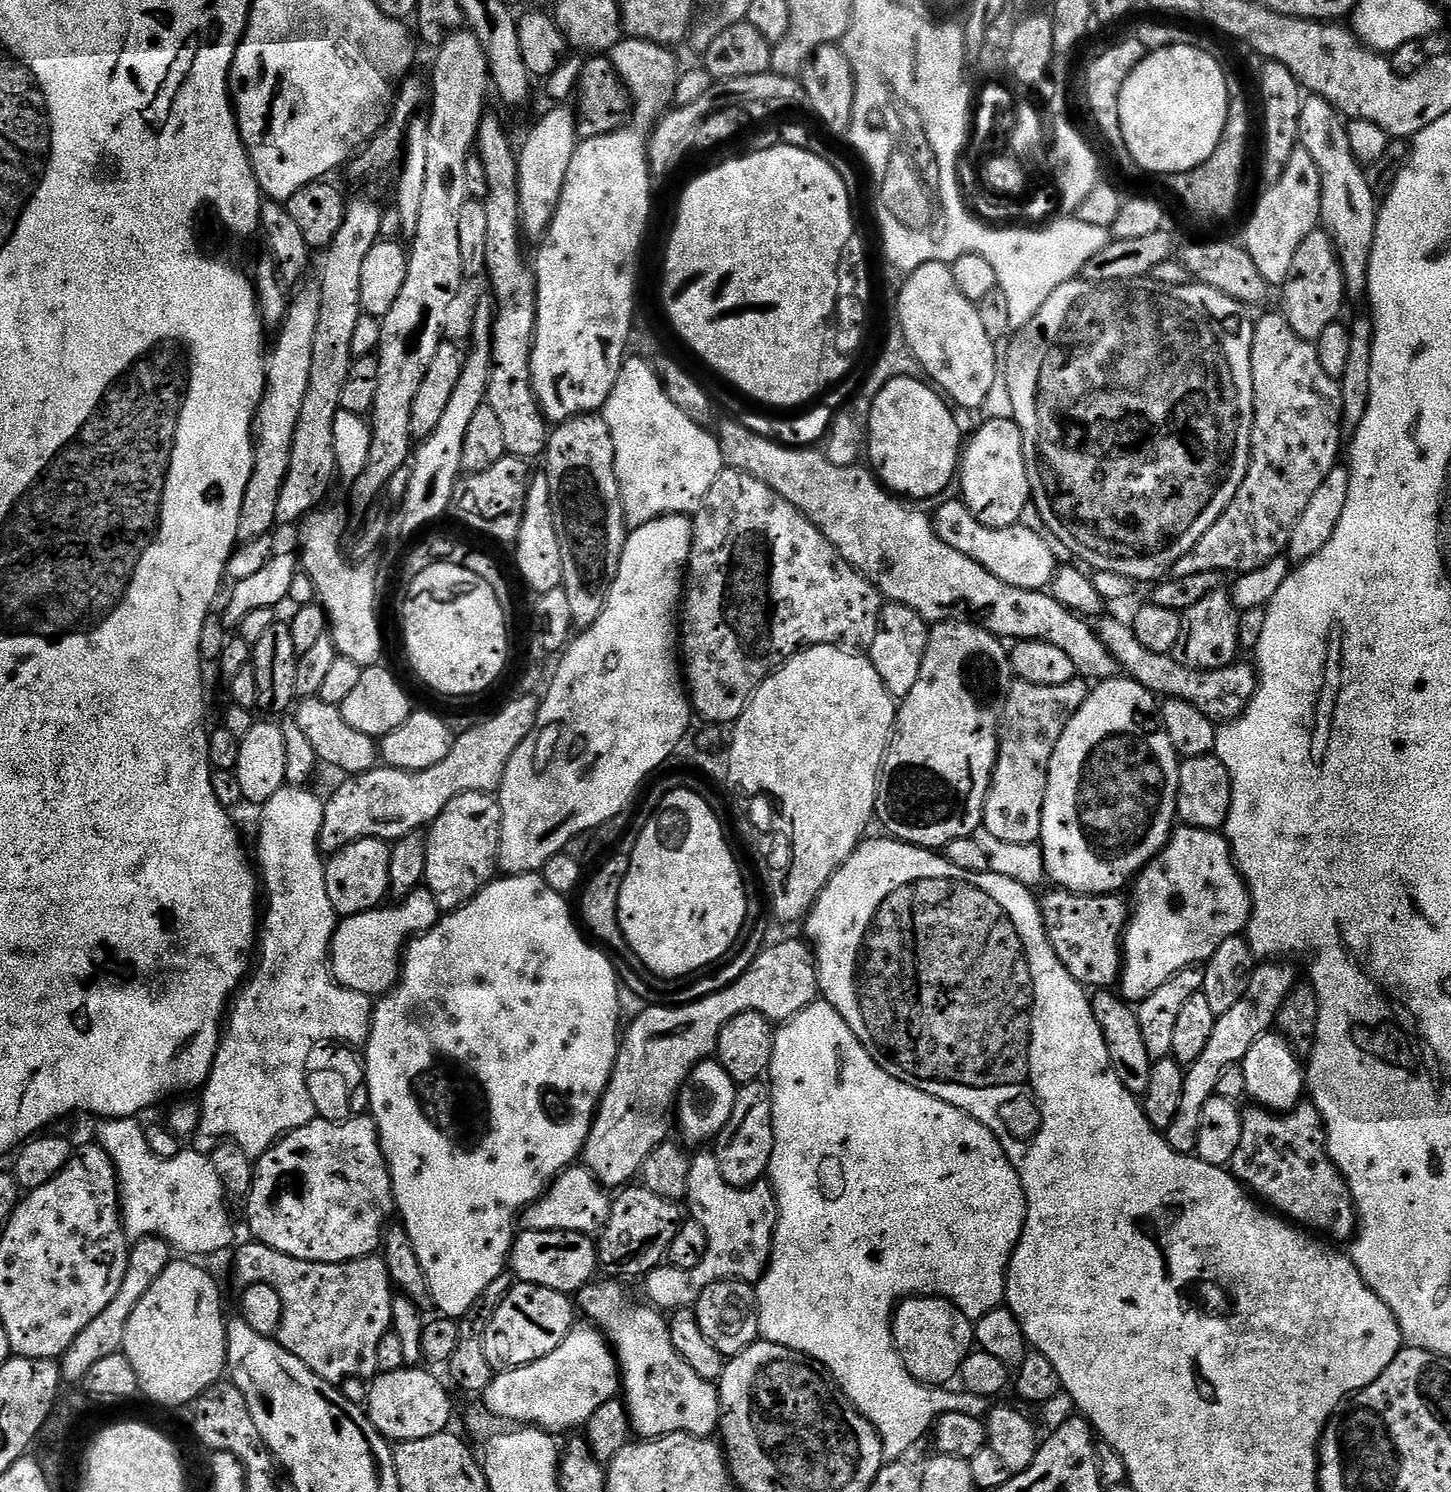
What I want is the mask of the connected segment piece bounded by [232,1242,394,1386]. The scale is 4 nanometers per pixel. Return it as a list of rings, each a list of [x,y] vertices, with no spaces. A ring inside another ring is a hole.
[[[259,1242],[237,1247],[236,1261],[232,1264],[232,1272],[241,1280],[241,1285],[275,1284],[280,1289],[282,1306],[287,1319],[296,1324],[312,1324],[309,1332],[292,1332],[286,1339],[286,1347],[290,1354],[302,1358],[314,1374],[323,1380],[340,1386],[346,1380],[372,1378],[378,1372],[378,1342],[392,1327],[392,1302],[394,1285],[383,1255],[364,1256],[361,1260],[351,1260],[345,1264],[315,1264],[298,1258],[290,1258],[278,1250]]]

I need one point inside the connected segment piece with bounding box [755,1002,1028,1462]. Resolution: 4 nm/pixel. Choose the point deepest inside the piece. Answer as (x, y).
(883, 1192)

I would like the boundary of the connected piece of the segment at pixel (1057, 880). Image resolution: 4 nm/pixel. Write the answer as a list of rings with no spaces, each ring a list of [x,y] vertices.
[[[1113,678],[1099,681],[1089,691],[1086,702],[1070,718],[1066,730],[1062,730],[1062,738],[1058,738],[1058,746],[1054,746],[1054,754],[1050,758],[1050,770],[1048,771],[1048,785],[1046,786],[1046,798],[1042,806],[1042,830],[1040,831],[1039,845],[1046,858],[1047,879],[1053,880],[1056,888],[1064,888],[1067,892],[1081,892],[1091,896],[1106,896],[1119,893],[1133,883],[1140,871],[1156,858],[1168,844],[1168,838],[1174,831],[1177,823],[1176,799],[1178,798],[1178,774],[1180,773],[1181,757],[1176,755],[1174,746],[1170,742],[1170,734],[1166,734],[1164,723],[1160,720],[1158,700],[1151,692],[1147,692],[1143,686],[1131,678]]]

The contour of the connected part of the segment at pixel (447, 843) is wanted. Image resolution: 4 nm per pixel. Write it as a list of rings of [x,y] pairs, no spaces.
[[[467,792],[454,798],[454,802],[450,802],[427,829],[424,884],[434,894],[441,913],[458,910],[473,900],[497,875],[503,813],[495,795]]]

